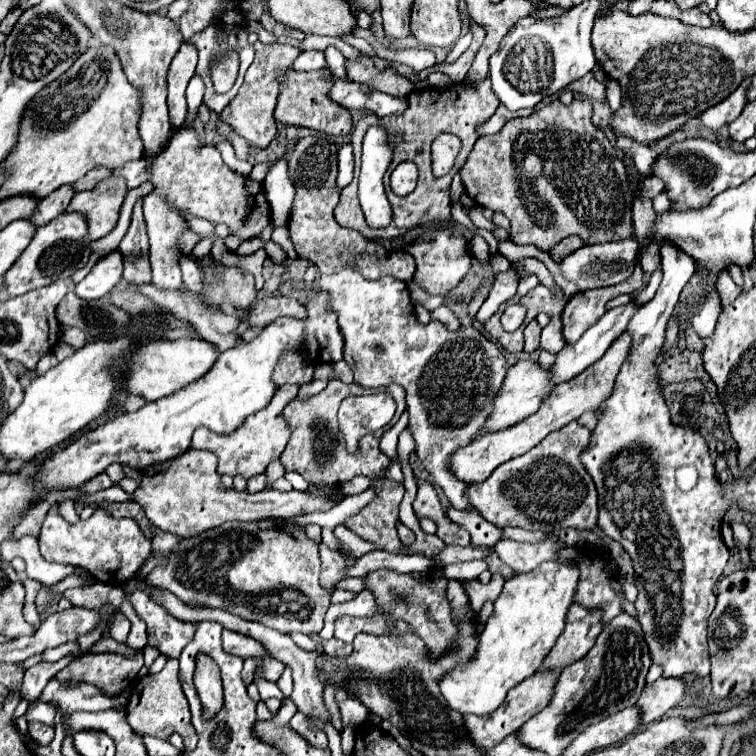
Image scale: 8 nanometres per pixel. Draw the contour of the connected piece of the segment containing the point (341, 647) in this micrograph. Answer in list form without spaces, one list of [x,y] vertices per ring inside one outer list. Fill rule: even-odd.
[[[318,633],[311,634],[309,636],[317,644],[323,646],[324,652],[327,655],[334,657],[348,656],[353,651],[352,644],[341,642],[340,640],[337,640],[335,638],[331,638],[329,640],[323,640],[320,638]]]

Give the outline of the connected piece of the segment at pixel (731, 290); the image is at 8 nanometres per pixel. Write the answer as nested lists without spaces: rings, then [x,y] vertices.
[[[728,273],[719,275],[716,283],[716,289],[719,293],[722,308],[730,305],[742,290],[733,282]]]

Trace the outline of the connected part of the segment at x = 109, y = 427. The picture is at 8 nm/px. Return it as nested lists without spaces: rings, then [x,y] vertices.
[[[311,292],[305,302],[305,310],[307,318],[281,316],[267,324],[251,342],[241,342],[239,346],[219,354],[211,372],[207,372],[207,376],[197,384],[183,388],[183,392],[175,392],[175,396],[167,396],[167,400],[147,402],[137,412],[125,412],[115,420],[81,434],[69,446],[55,450],[37,472],[39,488],[43,488],[41,498],[47,490],[81,486],[89,478],[101,474],[109,464],[127,464],[142,470],[171,460],[189,450],[191,436],[199,426],[205,426],[215,434],[237,430],[247,416],[265,408],[279,390],[273,382],[273,370],[279,364],[281,354],[287,350],[303,352],[313,366],[343,360],[343,336],[337,328],[337,314],[329,310],[329,294]]]

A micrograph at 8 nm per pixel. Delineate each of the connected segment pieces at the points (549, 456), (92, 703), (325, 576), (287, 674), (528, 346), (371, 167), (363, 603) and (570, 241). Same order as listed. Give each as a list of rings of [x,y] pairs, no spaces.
[[[577,422],[551,432],[527,454],[497,466],[487,480],[467,484],[465,496],[469,506],[499,528],[519,526],[545,532],[557,528],[593,530],[597,526],[597,488],[581,462],[581,452],[587,448],[589,438],[591,430]]]
[[[55,678],[45,686],[45,690],[41,692],[41,696],[37,698],[36,703],[31,703],[31,706],[37,704],[37,702],[53,702],[61,712],[63,712],[63,716],[71,716],[71,714],[75,714],[75,712],[99,712],[99,710],[107,710],[107,708],[113,708],[113,706],[117,706],[117,704],[125,704],[127,702],[127,696],[129,696],[129,692],[123,692],[121,696],[105,696],[99,688],[95,688],[95,686],[91,686],[91,684],[61,684],[61,682],[57,682]]]
[[[321,542],[319,546],[319,558],[321,558],[321,584],[323,588],[331,590],[335,582],[343,580],[343,570],[345,570],[345,558],[341,552],[331,550],[327,544]]]
[[[285,666],[285,672],[283,672],[281,680],[277,680],[277,684],[279,684],[279,688],[283,690],[285,696],[291,696],[291,690],[293,690],[293,678],[291,678],[291,674],[293,674],[291,668]]]
[[[531,320],[525,326],[525,350],[533,352],[539,346],[539,334],[541,334],[541,326],[537,324],[537,320]]]
[[[375,128],[363,140],[363,158],[359,174],[359,200],[367,224],[387,226],[391,222],[391,206],[383,190],[383,174],[391,162],[391,148],[387,146],[387,132]]]
[[[367,590],[359,592],[353,600],[343,602],[341,608],[345,610],[343,614],[349,614],[349,616],[369,616],[371,612],[377,612],[377,608],[375,608],[375,598],[373,598],[371,592],[367,592]]]
[[[571,236],[571,238],[561,240],[561,242],[557,244],[557,248],[551,250],[551,254],[553,254],[553,258],[563,258],[567,252],[573,252],[575,248],[581,248],[581,246],[583,246],[583,242],[581,242],[577,236]]]

